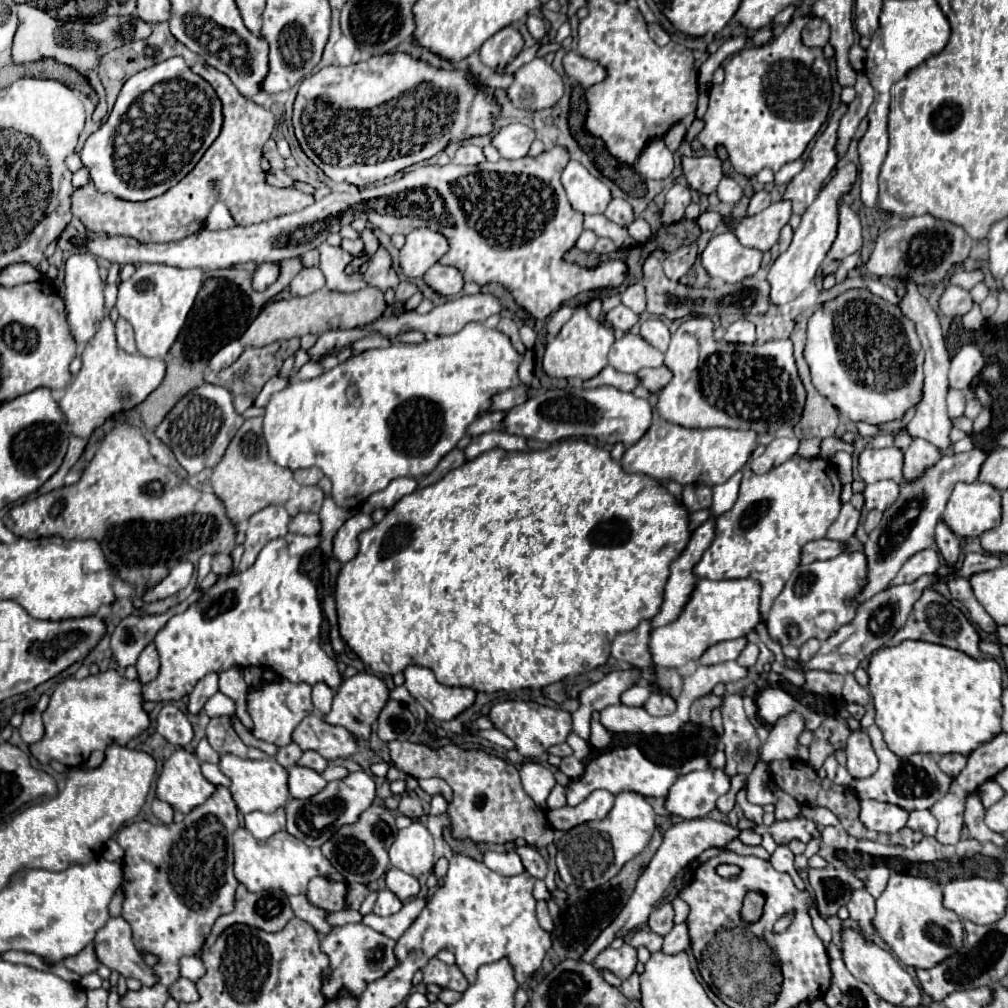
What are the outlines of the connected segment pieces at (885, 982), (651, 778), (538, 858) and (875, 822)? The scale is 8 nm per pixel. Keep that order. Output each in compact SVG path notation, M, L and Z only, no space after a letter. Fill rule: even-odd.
M844 927L842 929L842 959L848 967L848 971L862 983L870 985L874 989L874 993L878 997L882 997L884 1001L892 1003L892 1005L904 1005L904 1007L916 1007L920 1003L920 987L916 983L914 987L914 979L910 977L910 973L896 961L896 957L878 947L874 941L866 939L862 933L854 931L852 927Z
M628 745L628 747L618 747L614 751L602 753L600 757L592 759L586 765L584 775L578 781L570 781L568 783L568 805L576 807L578 803L582 803L592 791L596 789L606 789L614 795L618 795L620 791L634 791L640 793L644 797L666 797L670 785L676 781L678 773L672 767L664 767L664 765L654 765L650 763L636 745Z
M526 845L526 847L516 847L514 848L514 853L522 859L524 869L526 869L532 877L536 877L536 879L544 879L544 877L546 877L546 873L548 873L546 861L542 859L542 855L540 855L534 847L530 847L530 845Z
M868 799L868 801L860 801L860 805L862 805L860 821L872 831L896 833L908 821L908 811L892 803L880 803L880 801Z

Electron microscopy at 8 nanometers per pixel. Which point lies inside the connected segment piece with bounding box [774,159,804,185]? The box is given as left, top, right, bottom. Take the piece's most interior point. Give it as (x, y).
(789, 170)

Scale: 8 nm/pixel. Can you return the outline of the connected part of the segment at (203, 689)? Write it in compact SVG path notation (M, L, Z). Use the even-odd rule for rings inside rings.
M208 673L204 679L200 679L200 683L196 683L194 691L190 693L190 701L188 701L188 711L190 713L198 713L204 703L218 691L218 675L216 673Z

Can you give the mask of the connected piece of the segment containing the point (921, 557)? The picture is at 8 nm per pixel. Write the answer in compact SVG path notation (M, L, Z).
M924 549L916 555L912 555L912 559L908 559L908 563L904 563L904 567L898 571L896 579L892 579L890 585L900 585L900 583L912 583L922 575L932 575L936 573L940 567L940 555L936 549Z

